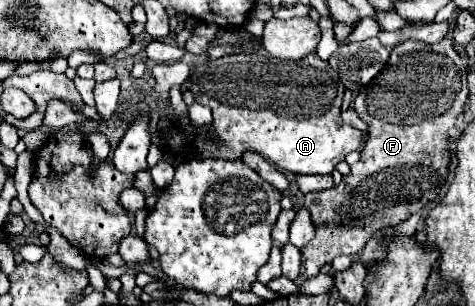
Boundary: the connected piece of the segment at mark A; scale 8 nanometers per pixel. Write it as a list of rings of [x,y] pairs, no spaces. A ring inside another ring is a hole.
[[[233,54],[233,56],[223,56],[219,60],[209,60],[201,66],[195,68],[193,76],[191,76],[191,88],[189,88],[197,102],[199,104],[205,104],[213,110],[213,128],[217,132],[217,146],[215,142],[211,142],[211,146],[201,146],[201,156],[203,158],[241,158],[241,154],[245,150],[253,150],[253,152],[259,152],[263,158],[271,160],[277,168],[281,170],[287,170],[287,172],[295,172],[295,174],[331,174],[335,170],[335,166],[345,160],[345,156],[353,150],[359,150],[361,142],[363,142],[363,132],[345,124],[341,120],[341,100],[343,100],[343,92],[345,92],[345,86],[341,82],[341,78],[335,74],[335,70],[331,70],[331,66],[327,62],[323,62],[317,54],[307,54],[305,58],[301,60],[279,60],[279,58],[273,58],[273,56],[267,56],[267,54]]]

